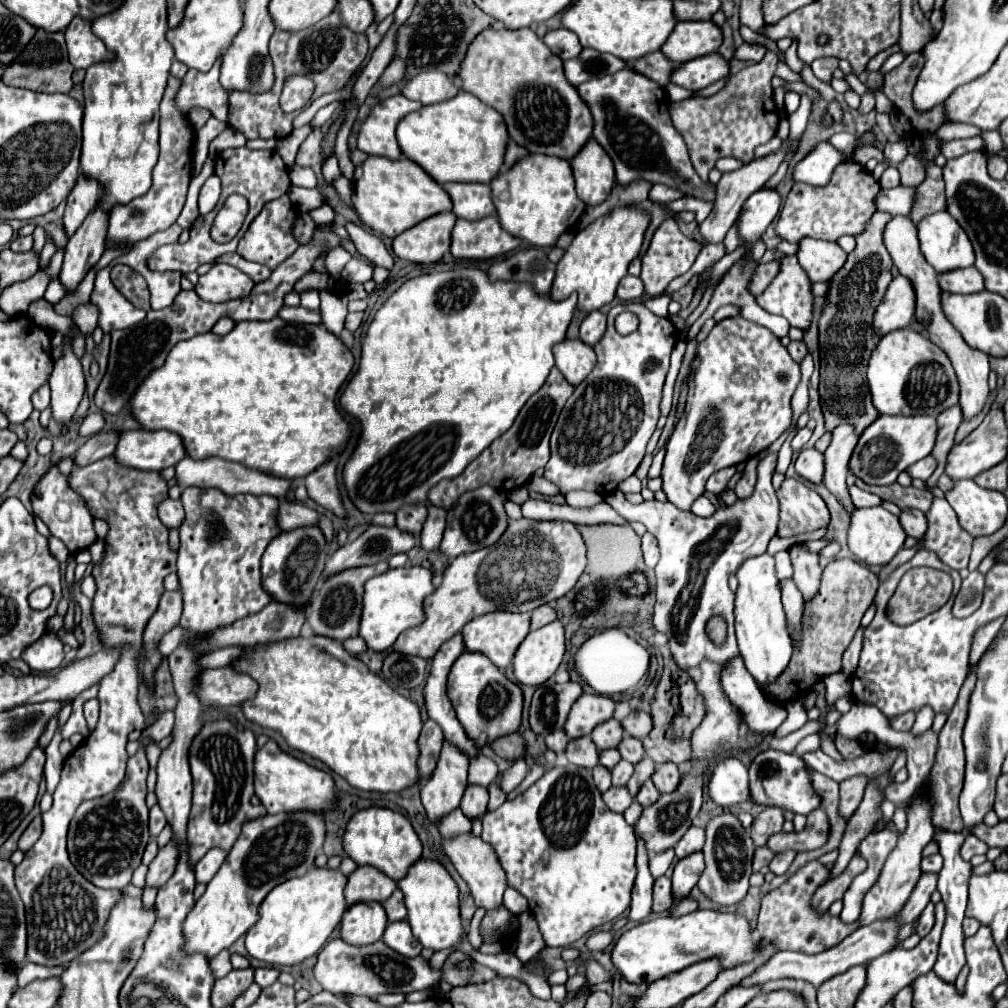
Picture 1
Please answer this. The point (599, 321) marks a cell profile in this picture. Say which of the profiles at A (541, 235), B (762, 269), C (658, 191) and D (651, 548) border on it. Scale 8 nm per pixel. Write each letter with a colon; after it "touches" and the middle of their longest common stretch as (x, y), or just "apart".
A: apart
B: apart
C: apart
D: apart

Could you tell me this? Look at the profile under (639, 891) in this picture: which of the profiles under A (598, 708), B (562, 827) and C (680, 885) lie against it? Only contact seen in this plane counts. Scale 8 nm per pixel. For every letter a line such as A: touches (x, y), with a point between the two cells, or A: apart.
A: apart
B: touches (636, 872)
C: apart

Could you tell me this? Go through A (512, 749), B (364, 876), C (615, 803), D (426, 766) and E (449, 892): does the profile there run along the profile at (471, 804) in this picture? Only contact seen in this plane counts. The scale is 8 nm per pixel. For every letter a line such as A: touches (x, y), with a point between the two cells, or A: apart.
A: apart
B: apart
C: apart
D: apart
E: apart

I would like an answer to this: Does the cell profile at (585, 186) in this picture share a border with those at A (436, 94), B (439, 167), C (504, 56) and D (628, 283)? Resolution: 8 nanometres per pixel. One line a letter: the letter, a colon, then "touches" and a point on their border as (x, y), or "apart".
A: apart
B: apart
C: touches (579, 149)
D: apart

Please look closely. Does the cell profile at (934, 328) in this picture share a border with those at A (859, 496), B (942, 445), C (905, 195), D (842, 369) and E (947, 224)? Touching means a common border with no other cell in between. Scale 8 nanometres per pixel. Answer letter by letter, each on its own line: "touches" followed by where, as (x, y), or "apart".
A: apart
B: touches (961, 410)
C: touches (902, 215)
D: touches (884, 242)
E: touches (922, 253)

